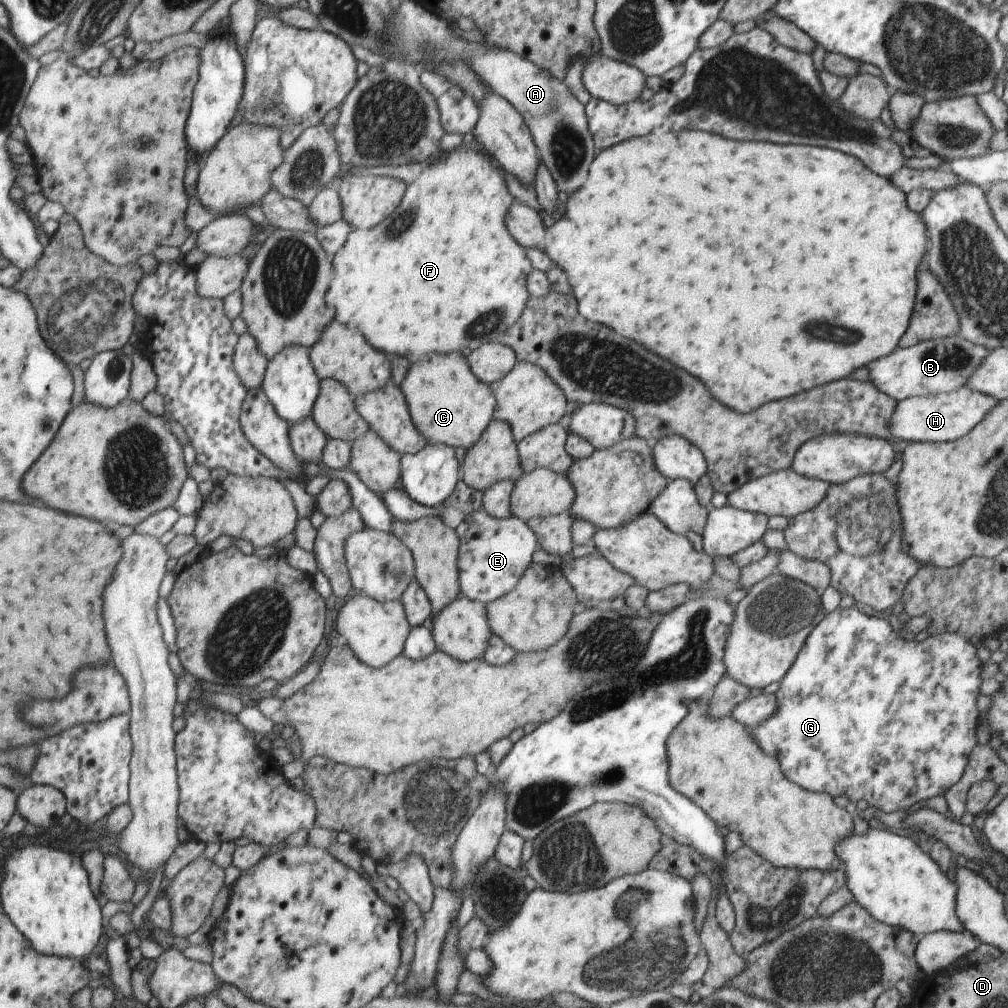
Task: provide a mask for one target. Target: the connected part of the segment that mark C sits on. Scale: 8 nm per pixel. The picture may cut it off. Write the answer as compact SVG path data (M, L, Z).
M460 351L452 353L429 353L417 362L412 362L400 384L400 390L407 400L408 413L417 430L426 438L429 445L472 447L483 434L488 422L495 417L496 399L491 388L472 373L467 358Z

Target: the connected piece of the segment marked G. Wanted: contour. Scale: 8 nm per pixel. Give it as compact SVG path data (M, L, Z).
M855 605L845 609L837 607L811 629L789 670L783 675L778 690L774 692L776 710L771 717L751 730L752 737L760 744L762 751L778 760L780 770L786 779L804 787L806 791L825 791L834 797L842 795L855 803L858 800L865 800L868 806L889 813L909 808L931 796L943 795L963 776L968 758L975 746L975 726L979 716L975 708L975 696L980 683L979 670L984 664L979 664L979 660L975 658L975 648L959 632L931 634L917 642L902 640L902 633L895 632L894 625L893 620L872 617L868 611Z

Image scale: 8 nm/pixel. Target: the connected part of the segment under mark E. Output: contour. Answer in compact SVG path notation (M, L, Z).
M483 508L467 513L454 530L460 539L456 567L461 595L482 604L513 590L538 548L535 534L524 521L513 516L496 519Z

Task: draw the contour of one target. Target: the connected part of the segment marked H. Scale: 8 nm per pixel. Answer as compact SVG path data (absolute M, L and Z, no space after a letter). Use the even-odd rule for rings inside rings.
M960 387L951 393L931 393L925 396L909 397L897 401L893 418L890 419L890 435L901 440L917 442L944 443L967 434L973 426L979 424L998 401L981 391Z

